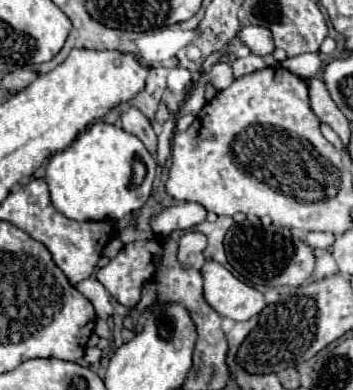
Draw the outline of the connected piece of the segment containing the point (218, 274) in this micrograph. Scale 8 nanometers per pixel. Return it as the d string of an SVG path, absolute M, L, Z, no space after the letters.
M205 260L201 266L203 296L207 304L221 316L231 320L249 320L265 308L265 298L259 290L237 280L215 260Z

